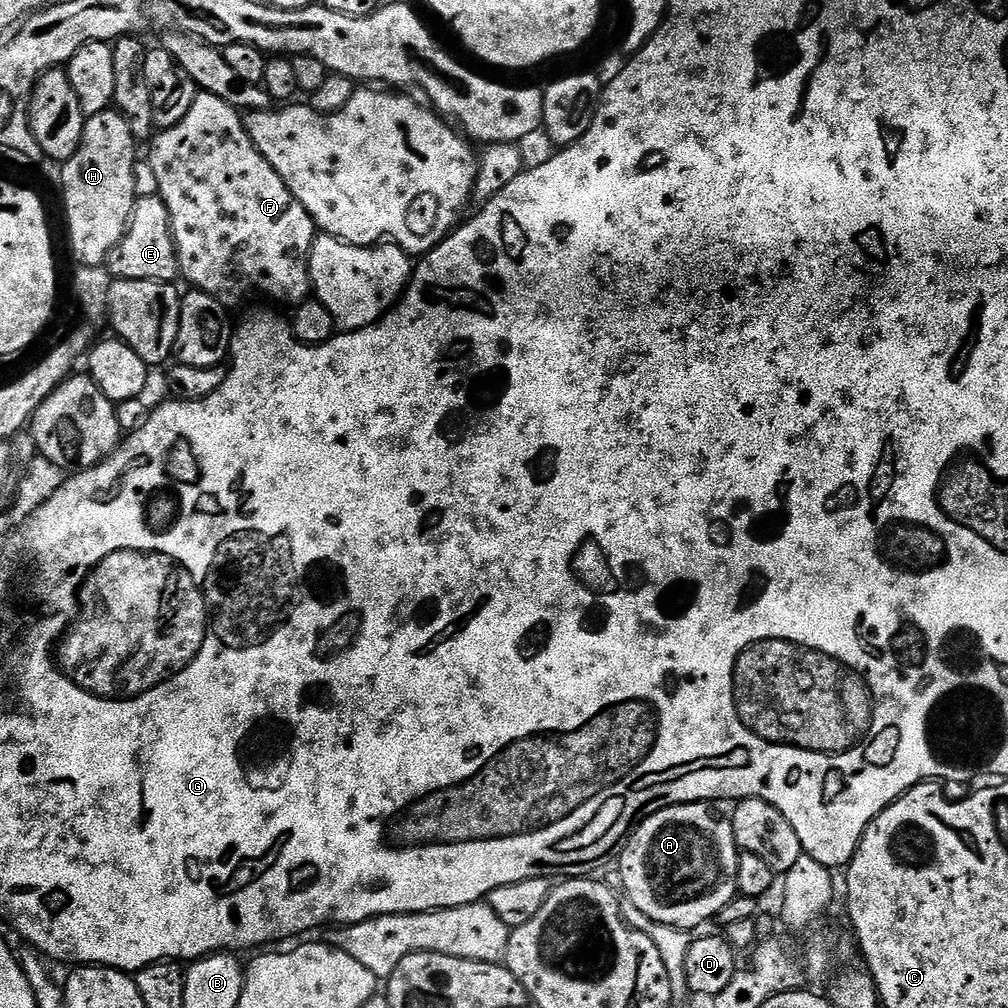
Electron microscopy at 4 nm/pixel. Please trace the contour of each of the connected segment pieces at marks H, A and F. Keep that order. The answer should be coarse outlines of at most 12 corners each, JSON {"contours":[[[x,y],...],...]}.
{"contours":[[[120,112],[84,121],[63,161],[68,244],[101,267],[138,199]],[[708,802],[639,821],[634,906],[696,930],[738,895],[731,819]],[[197,91],[146,159],[180,276],[309,295],[318,235],[238,109]]]}

